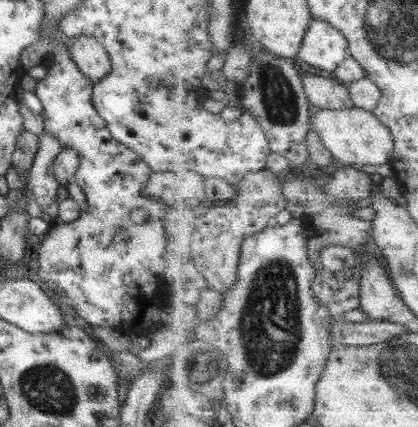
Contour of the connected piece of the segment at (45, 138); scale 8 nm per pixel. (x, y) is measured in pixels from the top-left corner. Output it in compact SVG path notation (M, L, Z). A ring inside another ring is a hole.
M43 131L38 136L36 153L34 154L31 169L27 172L26 186L34 202L46 208L55 200L55 190L59 186L51 172L56 154L63 147L49 131Z

